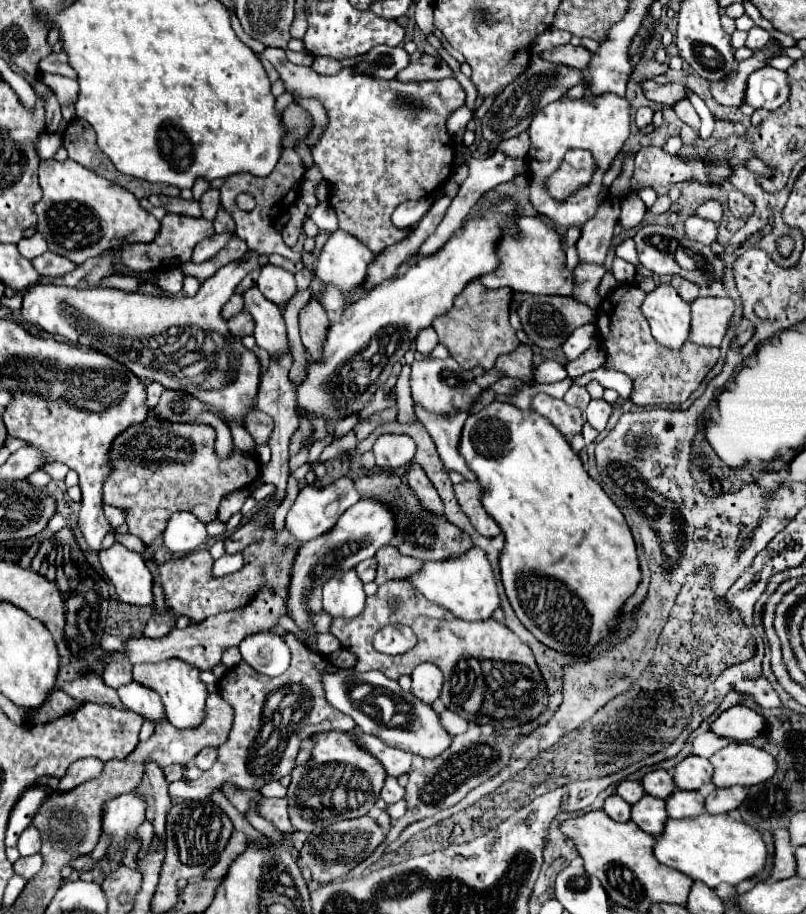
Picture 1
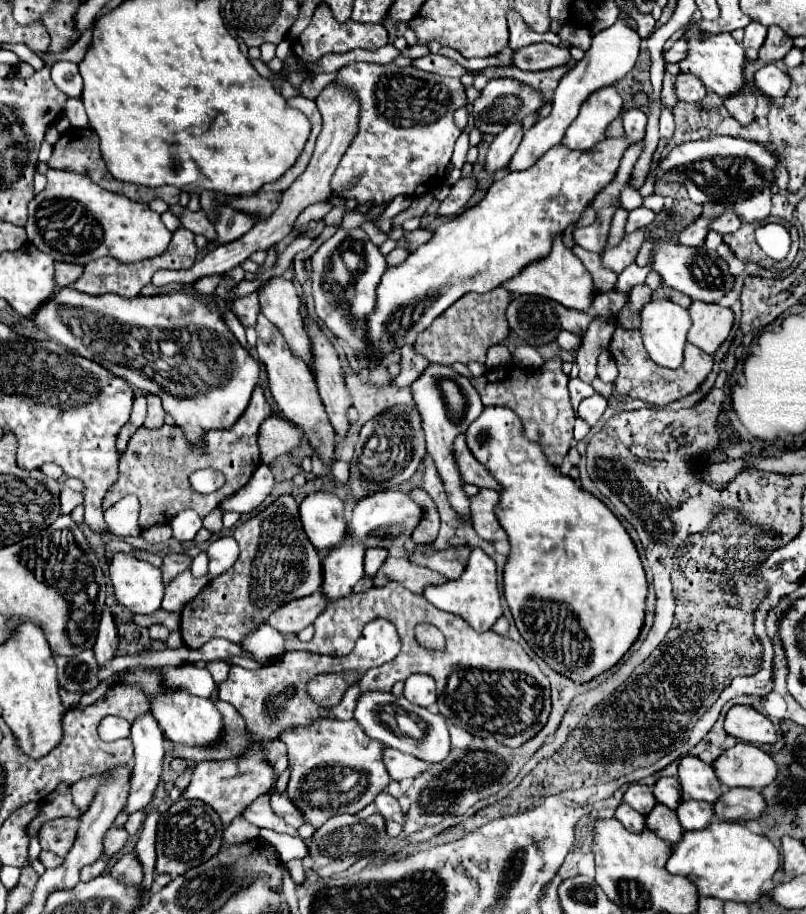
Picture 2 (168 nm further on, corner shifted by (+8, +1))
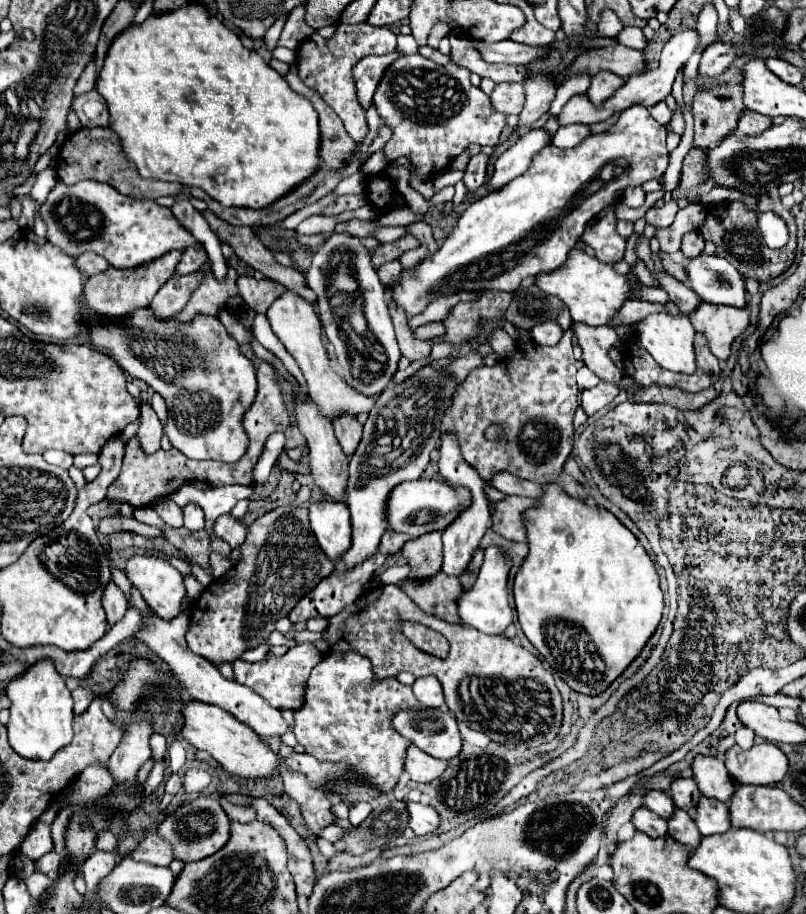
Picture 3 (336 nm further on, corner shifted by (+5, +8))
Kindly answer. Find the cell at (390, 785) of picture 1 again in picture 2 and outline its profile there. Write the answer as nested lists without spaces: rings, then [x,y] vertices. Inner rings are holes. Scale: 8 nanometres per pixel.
[[[379,793],[377,797],[375,797],[375,805],[377,805],[377,811],[383,815],[383,817],[387,817],[387,819],[393,819],[393,821],[397,821],[397,823],[403,823],[403,813],[401,813],[401,807],[399,807],[399,803],[397,803],[397,799],[393,797],[393,795],[389,795],[389,793]]]

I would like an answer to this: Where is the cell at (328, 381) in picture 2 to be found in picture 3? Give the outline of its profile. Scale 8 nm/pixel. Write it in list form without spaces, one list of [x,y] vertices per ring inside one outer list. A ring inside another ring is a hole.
[[[348,416],[338,418],[334,420],[334,432],[342,450],[346,450],[346,454],[352,456],[354,450],[358,448],[358,442],[362,440],[362,424],[356,418],[348,418]]]

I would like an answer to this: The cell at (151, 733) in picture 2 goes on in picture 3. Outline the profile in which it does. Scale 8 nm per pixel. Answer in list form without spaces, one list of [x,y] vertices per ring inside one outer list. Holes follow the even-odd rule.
[[[152,734],[150,746],[152,746],[152,758],[162,760],[166,754],[166,738],[162,734]]]

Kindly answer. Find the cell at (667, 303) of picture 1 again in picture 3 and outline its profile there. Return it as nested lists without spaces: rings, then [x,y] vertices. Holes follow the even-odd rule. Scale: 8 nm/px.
[[[650,314],[636,326],[636,336],[640,344],[656,358],[656,362],[670,370],[670,372],[682,372],[682,374],[694,374],[696,370],[696,354],[694,354],[694,326],[688,316],[678,314]]]

